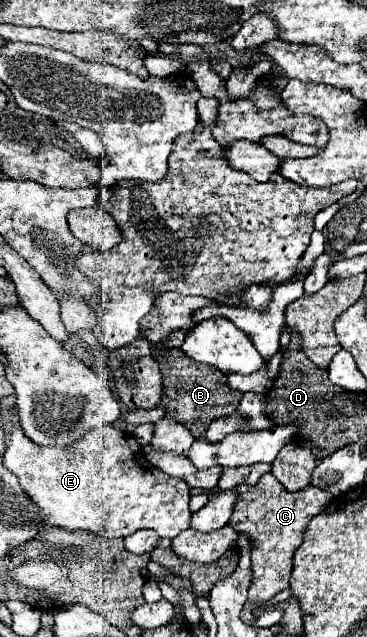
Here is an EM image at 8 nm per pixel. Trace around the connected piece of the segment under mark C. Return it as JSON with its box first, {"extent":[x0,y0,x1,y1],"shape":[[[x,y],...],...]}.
{"extent":[229,475,333,602],"shape":[[[263,475],[254,487],[241,484],[237,487],[239,500],[229,520],[231,528],[245,534],[255,542],[253,548],[253,584],[249,588],[249,602],[267,602],[289,586],[293,572],[293,554],[303,544],[303,534],[313,516],[321,514],[333,500],[325,490],[307,486],[301,492],[288,492],[272,475]]]}

